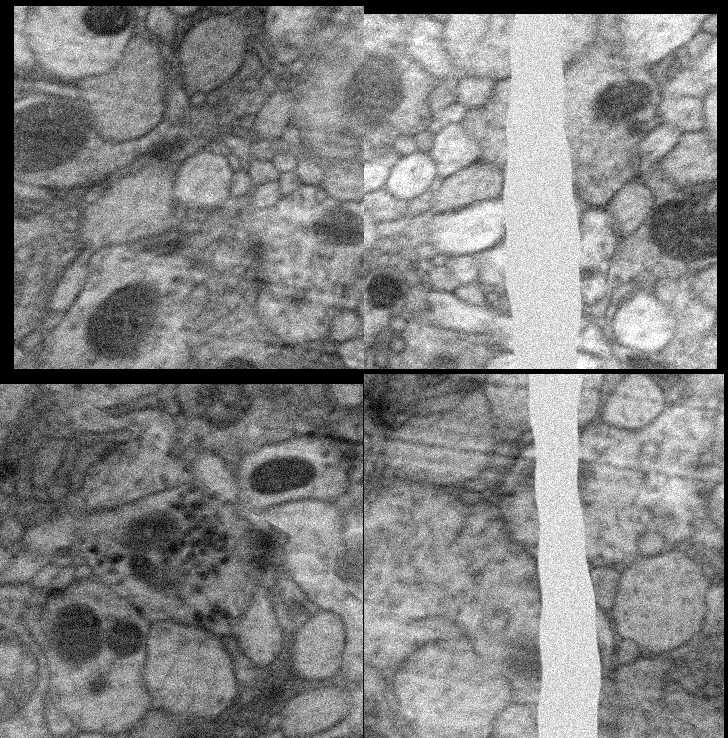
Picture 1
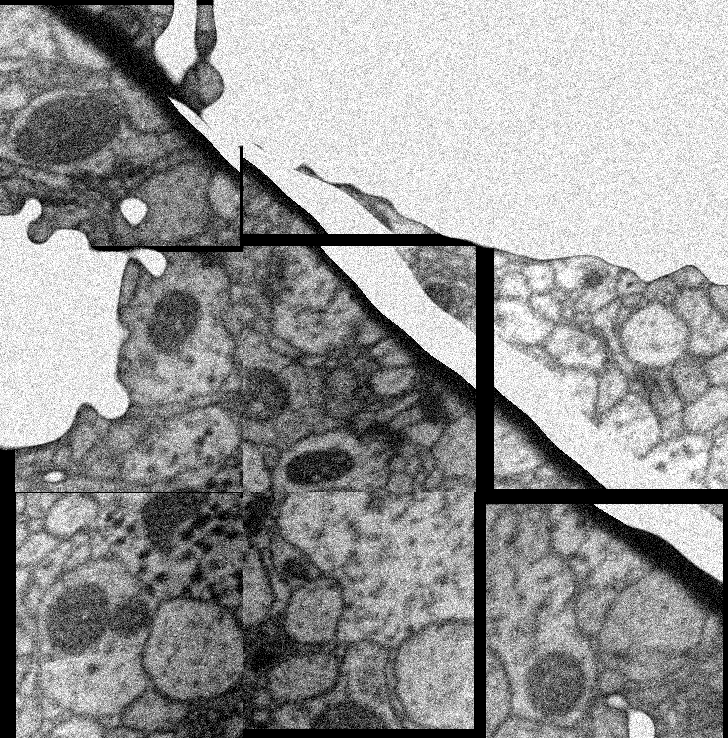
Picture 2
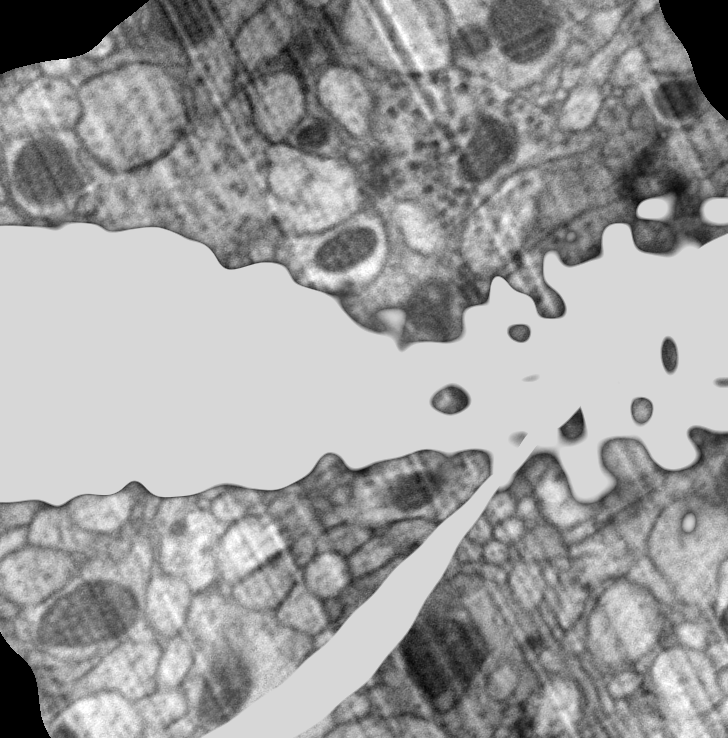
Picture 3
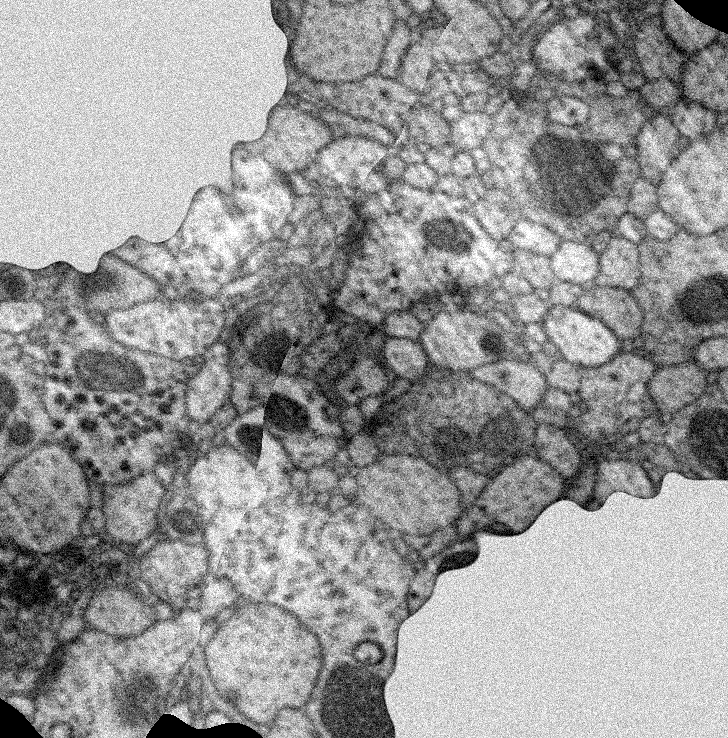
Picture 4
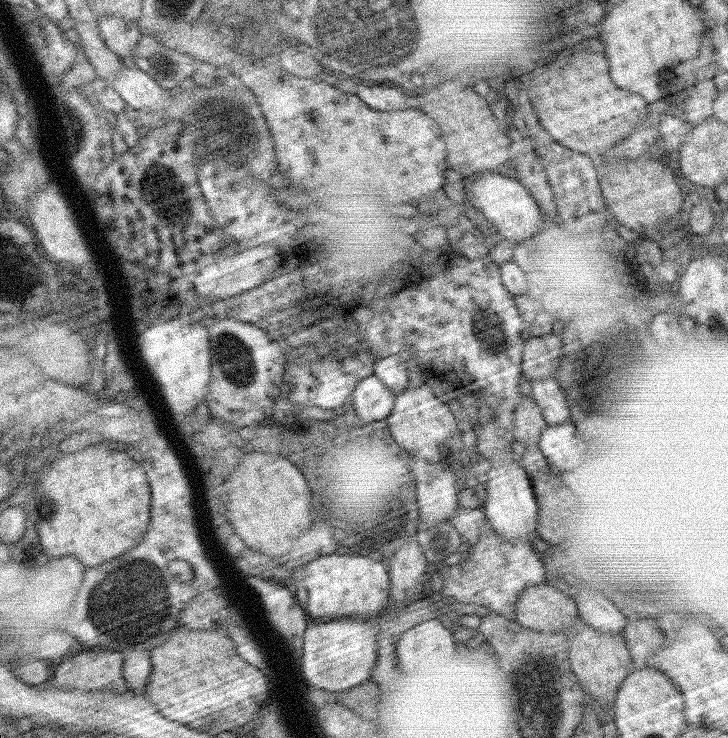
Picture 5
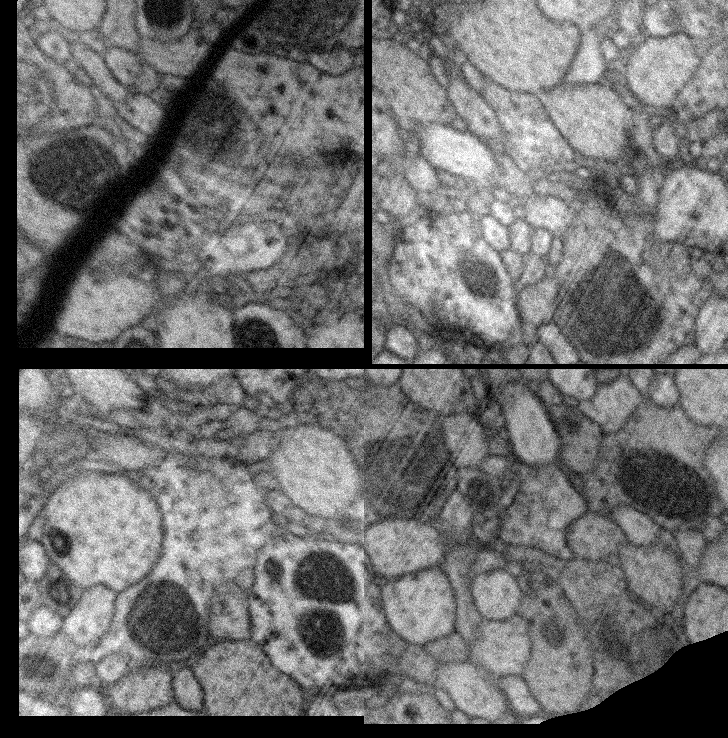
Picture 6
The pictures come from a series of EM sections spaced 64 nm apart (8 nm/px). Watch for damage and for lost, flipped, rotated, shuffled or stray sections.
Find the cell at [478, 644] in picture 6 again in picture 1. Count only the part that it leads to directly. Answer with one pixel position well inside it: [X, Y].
[692, 320]

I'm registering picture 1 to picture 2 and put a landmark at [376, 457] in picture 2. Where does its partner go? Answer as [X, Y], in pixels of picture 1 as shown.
[335, 468]

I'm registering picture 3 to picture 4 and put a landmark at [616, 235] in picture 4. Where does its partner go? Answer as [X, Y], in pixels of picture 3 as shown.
[332, 621]

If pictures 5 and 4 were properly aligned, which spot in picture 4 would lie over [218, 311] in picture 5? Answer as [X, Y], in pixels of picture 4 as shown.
[222, 419]

